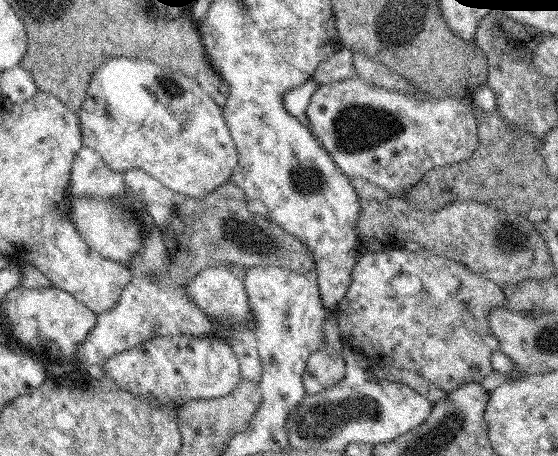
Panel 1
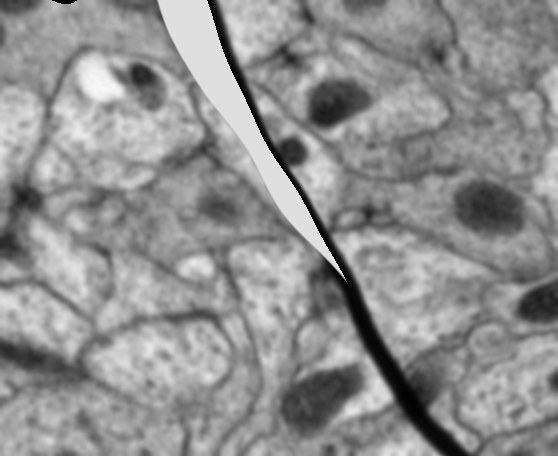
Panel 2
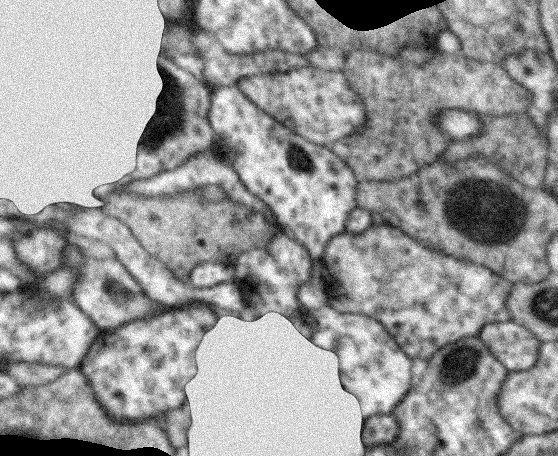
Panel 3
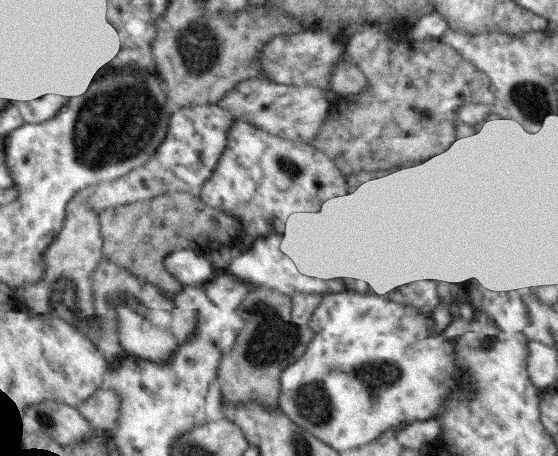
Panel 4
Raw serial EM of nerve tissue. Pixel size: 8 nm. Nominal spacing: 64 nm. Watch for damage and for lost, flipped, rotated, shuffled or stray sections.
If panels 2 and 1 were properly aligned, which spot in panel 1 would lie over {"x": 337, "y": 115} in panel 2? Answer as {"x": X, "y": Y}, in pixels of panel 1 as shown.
{"x": 361, "y": 145}

